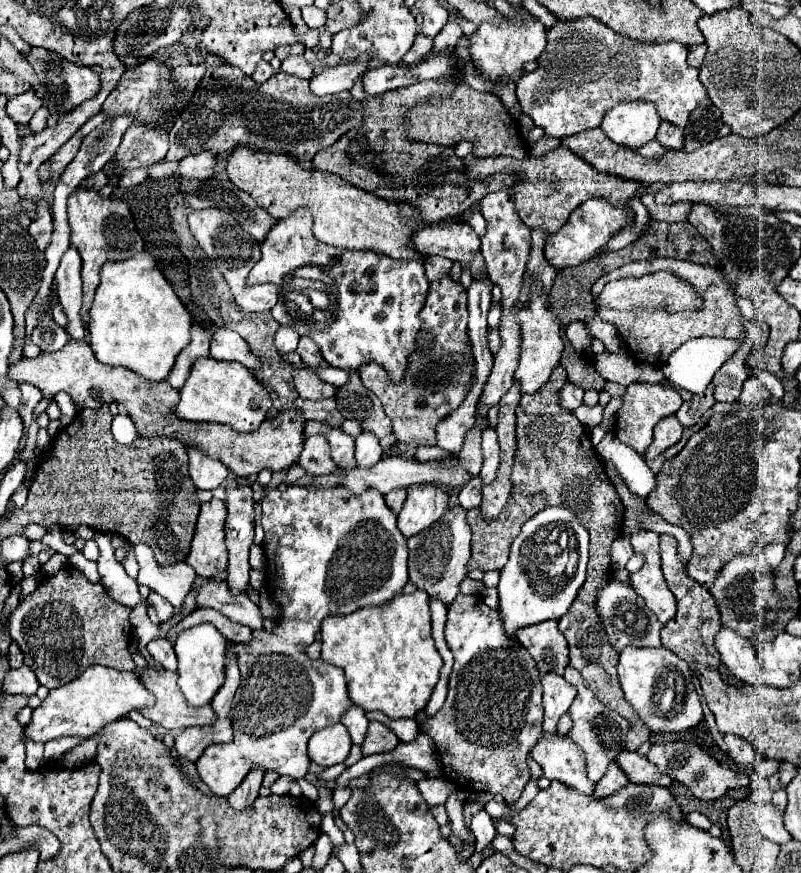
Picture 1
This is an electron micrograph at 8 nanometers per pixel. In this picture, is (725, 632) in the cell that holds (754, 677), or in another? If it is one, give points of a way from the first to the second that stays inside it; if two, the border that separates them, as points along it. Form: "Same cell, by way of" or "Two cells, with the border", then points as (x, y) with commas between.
Same cell, by way of (741, 655)

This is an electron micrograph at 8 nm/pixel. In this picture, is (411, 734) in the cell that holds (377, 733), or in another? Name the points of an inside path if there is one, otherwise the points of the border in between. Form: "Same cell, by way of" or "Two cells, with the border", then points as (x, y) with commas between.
Two cells, with the border (369, 721), (377, 720), (390, 728), (401, 740), (401, 743)

